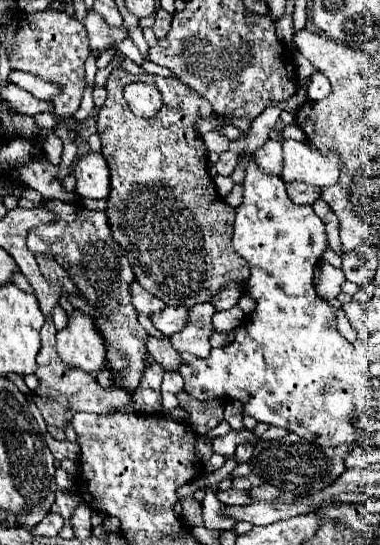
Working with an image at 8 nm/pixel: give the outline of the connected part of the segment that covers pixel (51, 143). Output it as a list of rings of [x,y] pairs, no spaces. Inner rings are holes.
[[[42,130],[40,138],[42,138],[42,144],[44,144],[46,158],[54,166],[60,166],[60,162],[62,162],[62,142],[60,142],[60,138],[54,134],[54,130]]]

